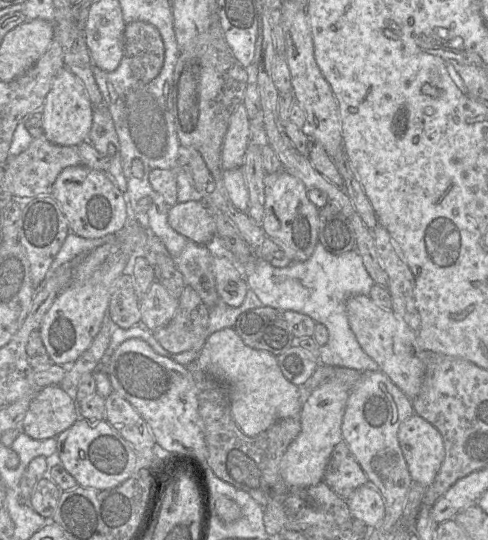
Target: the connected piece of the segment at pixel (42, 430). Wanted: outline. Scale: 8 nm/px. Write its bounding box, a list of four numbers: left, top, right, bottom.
[21,385,79,440]

